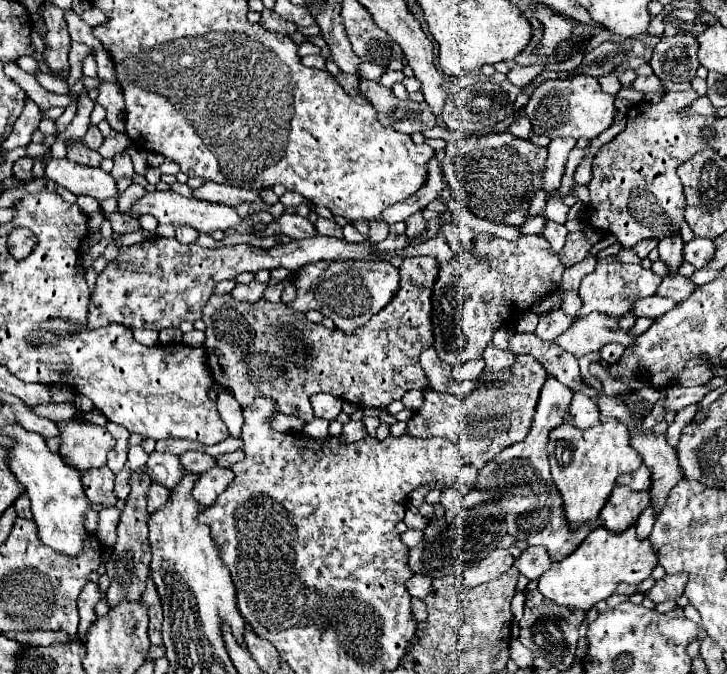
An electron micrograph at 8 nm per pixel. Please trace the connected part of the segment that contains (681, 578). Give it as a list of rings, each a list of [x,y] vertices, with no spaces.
[[[675,573],[675,575],[665,575],[655,583],[655,587],[647,593],[655,603],[667,601],[667,599],[677,599],[683,595],[683,589],[687,585],[687,575],[685,573]]]

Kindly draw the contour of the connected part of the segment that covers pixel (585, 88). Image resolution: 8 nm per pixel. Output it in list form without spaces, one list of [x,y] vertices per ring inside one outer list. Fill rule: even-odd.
[[[575,75],[571,79],[547,79],[537,85],[533,91],[525,115],[533,125],[535,135],[547,135],[549,139],[555,137],[587,137],[593,139],[603,133],[615,117],[615,97],[603,93],[599,81],[591,75]]]

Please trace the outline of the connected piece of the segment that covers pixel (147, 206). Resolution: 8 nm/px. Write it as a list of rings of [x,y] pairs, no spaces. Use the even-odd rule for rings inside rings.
[[[153,191],[153,193],[145,193],[139,201],[133,203],[129,215],[139,219],[143,215],[155,215],[159,219],[159,227],[157,227],[157,235],[167,235],[167,237],[175,237],[175,229],[177,225],[191,225],[201,233],[211,233],[211,231],[227,231],[233,229],[237,225],[243,223],[243,219],[235,213],[235,209],[227,207],[227,205],[213,205],[213,203],[201,203],[199,199],[191,199],[191,197],[183,197],[179,193],[173,191]]]

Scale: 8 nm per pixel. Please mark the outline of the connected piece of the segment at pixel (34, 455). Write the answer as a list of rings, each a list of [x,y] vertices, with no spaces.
[[[19,423],[5,425],[1,429],[1,435],[11,437],[15,441],[15,445],[7,453],[7,465],[9,471],[13,471],[13,475],[17,477],[17,481],[25,487],[27,497],[31,499],[31,511],[33,519],[37,521],[39,539],[59,553],[79,555],[89,535],[83,527],[85,513],[89,511],[89,499],[83,495],[79,471],[67,465],[59,453],[49,451],[41,435],[25,431]]]

